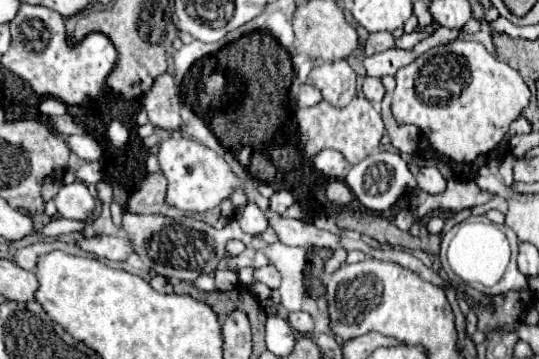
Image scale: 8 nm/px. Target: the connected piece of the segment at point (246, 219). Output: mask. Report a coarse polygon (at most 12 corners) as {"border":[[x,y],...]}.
{"border":[[246,205],[238,215],[248,235],[266,231],[268,221],[256,205]]}

